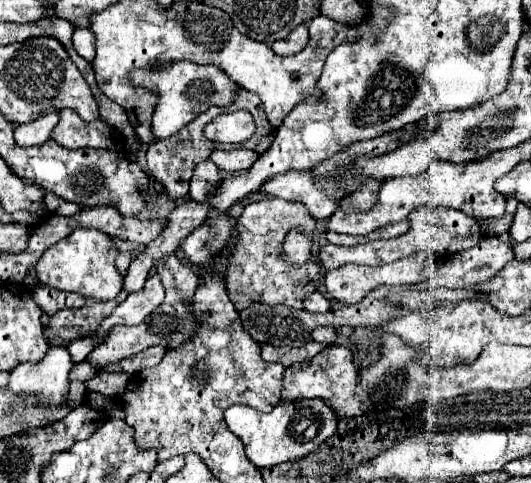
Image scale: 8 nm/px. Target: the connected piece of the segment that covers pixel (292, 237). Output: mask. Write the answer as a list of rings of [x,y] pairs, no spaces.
[[[297,228],[287,232],[281,252],[283,252],[283,258],[287,258],[291,266],[299,266],[307,262],[311,258],[311,236]]]

